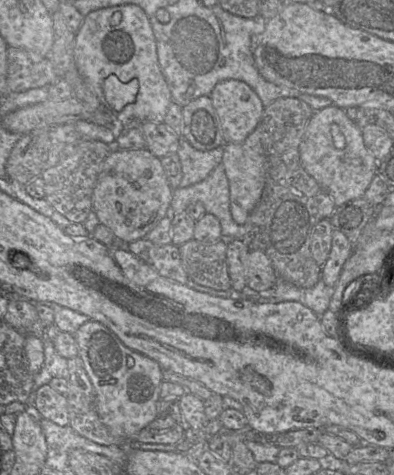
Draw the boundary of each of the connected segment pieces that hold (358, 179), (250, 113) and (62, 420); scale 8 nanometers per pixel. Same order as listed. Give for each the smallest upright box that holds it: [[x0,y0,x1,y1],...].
[[299,105,377,207],[209,80,265,143],[31,385,69,426]]

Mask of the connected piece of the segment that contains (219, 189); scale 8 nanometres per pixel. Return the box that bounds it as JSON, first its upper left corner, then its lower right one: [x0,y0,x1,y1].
[170,164,245,240]

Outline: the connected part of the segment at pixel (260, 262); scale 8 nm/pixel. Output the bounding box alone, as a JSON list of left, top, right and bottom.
[246,250,278,292]

